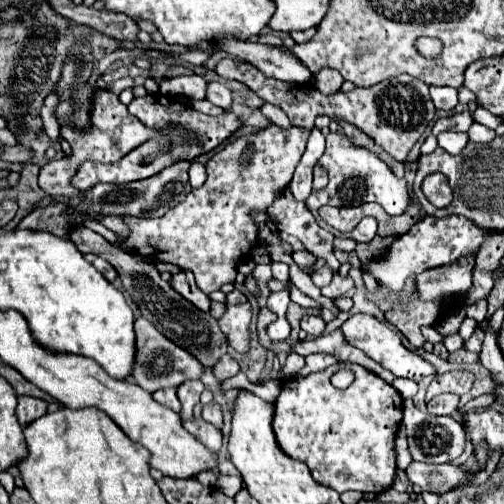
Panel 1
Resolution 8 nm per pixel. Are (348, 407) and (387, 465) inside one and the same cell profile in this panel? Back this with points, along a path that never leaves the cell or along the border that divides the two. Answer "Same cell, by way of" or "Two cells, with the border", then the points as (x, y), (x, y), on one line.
Same cell, by way of (381, 448)

